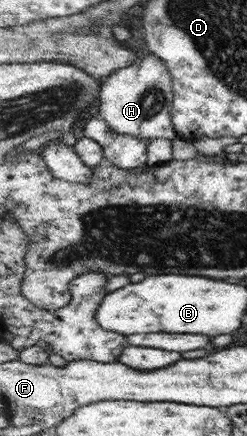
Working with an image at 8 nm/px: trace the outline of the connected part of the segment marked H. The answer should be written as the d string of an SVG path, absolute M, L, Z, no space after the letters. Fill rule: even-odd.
M144 51L132 66L102 80L100 117L120 134L134 135L149 142L178 139L172 115L175 98L174 75L155 52Z

